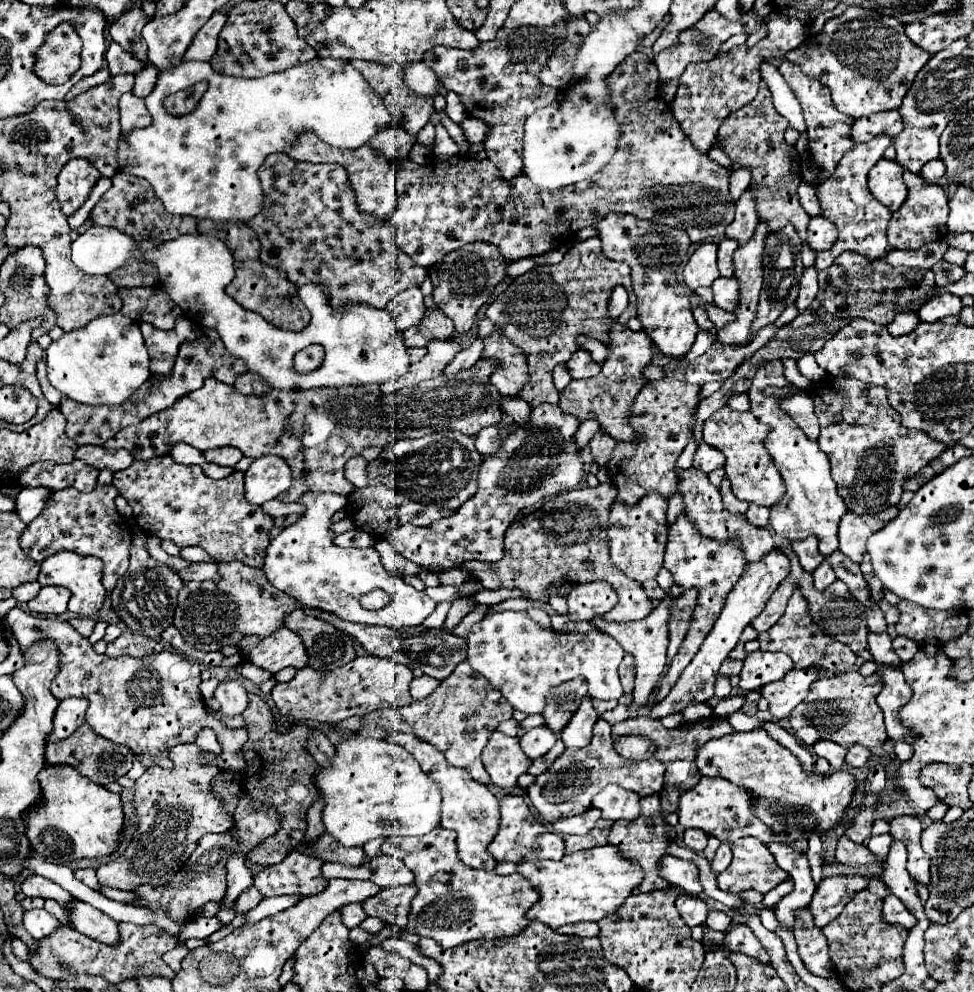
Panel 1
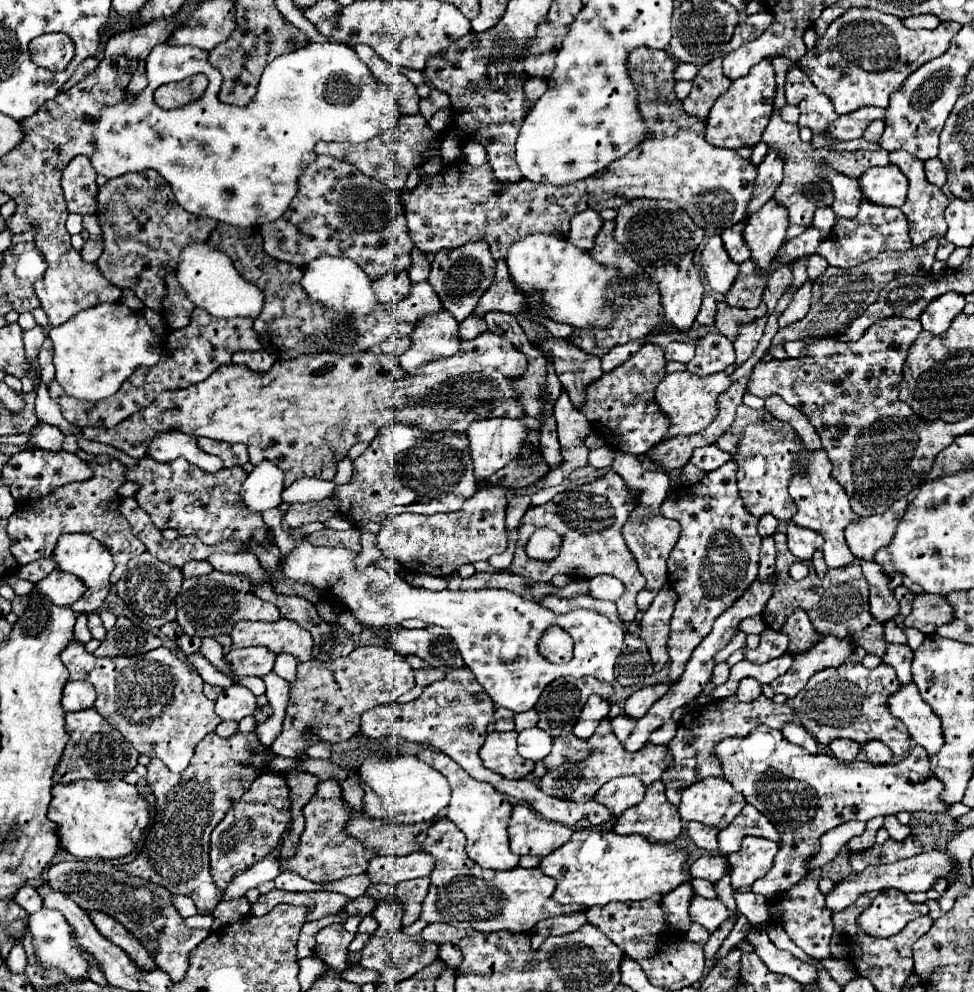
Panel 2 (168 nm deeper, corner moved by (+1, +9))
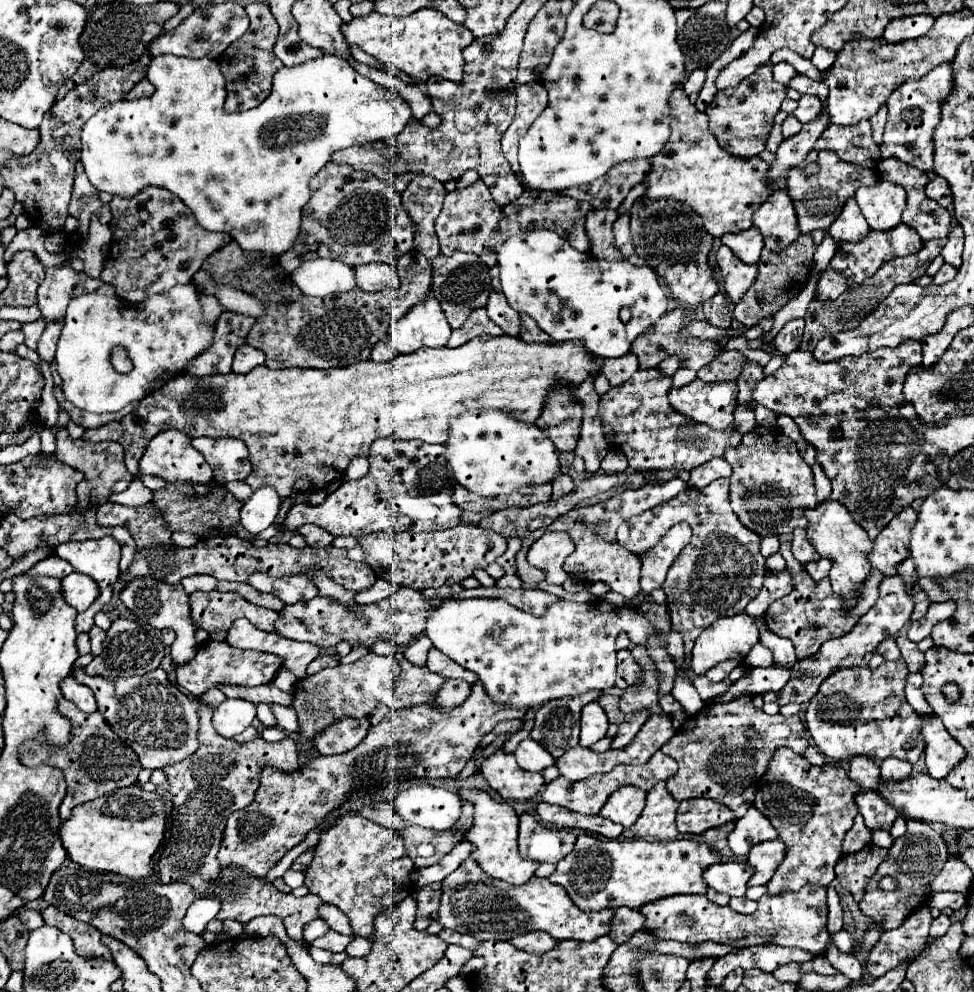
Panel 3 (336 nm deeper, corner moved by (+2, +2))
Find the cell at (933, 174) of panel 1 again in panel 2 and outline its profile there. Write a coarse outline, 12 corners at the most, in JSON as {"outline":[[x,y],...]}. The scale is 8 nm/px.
{"outline":[[926,160],[926,178],[938,188],[946,182],[942,160]]}

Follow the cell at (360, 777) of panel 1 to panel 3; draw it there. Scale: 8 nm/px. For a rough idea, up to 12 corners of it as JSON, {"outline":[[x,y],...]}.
{"outline":[[427,783],[395,797],[399,815],[419,827],[451,831],[461,797]]}

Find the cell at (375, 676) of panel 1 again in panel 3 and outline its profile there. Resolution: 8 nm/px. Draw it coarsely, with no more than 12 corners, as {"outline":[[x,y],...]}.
{"outline":[[371,651],[301,679],[293,709],[299,741],[345,715],[369,717],[401,667]]}

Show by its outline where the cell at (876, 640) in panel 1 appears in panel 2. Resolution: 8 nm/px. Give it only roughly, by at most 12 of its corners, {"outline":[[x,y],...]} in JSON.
{"outline":[[886,644],[882,662],[896,670],[898,680],[908,684],[912,654],[906,644]]}

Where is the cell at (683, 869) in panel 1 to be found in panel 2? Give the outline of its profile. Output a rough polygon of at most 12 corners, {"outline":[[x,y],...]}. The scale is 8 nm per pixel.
{"outline":[[704,854],[688,866],[690,878],[716,882],[726,870],[722,854]]}

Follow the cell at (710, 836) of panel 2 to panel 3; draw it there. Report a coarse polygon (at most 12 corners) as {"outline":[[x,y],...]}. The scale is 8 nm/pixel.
{"outline":[[725,823],[703,833],[703,841],[723,859],[731,859],[727,835],[735,827]]}

